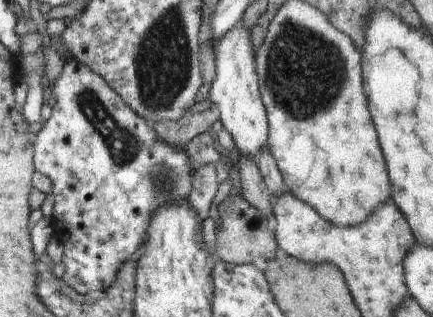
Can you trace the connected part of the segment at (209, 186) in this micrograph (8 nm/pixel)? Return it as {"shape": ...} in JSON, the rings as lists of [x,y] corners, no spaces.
{"shape":[[[204,165],[204,167],[200,166],[195,170],[187,204],[190,209],[194,209],[194,213],[200,219],[204,220],[209,217],[210,207],[212,207],[218,186],[215,167]]]}

